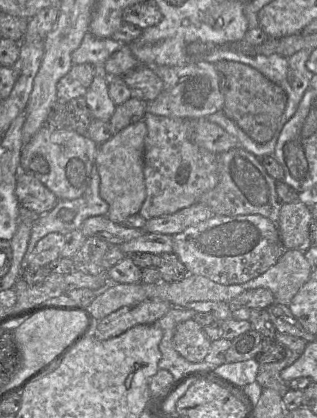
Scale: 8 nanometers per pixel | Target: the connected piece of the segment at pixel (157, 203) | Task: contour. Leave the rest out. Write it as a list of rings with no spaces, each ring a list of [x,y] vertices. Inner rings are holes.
[[[145,113],[142,120],[147,127],[143,155],[143,176],[146,194],[138,213],[145,220],[150,220],[189,207],[197,202],[203,193],[213,189],[218,183],[217,154],[198,146],[194,142],[197,119],[172,118]]]

